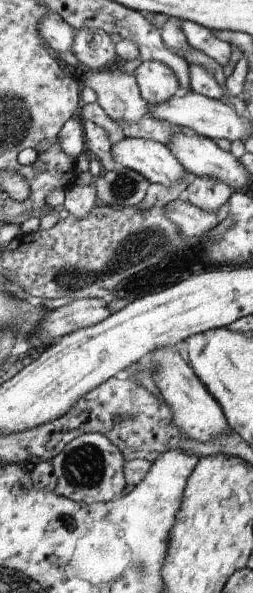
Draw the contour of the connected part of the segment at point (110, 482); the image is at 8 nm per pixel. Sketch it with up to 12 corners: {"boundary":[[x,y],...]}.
{"boundary":[[109,436],[73,439],[32,471],[35,488],[118,500],[126,461]]}

